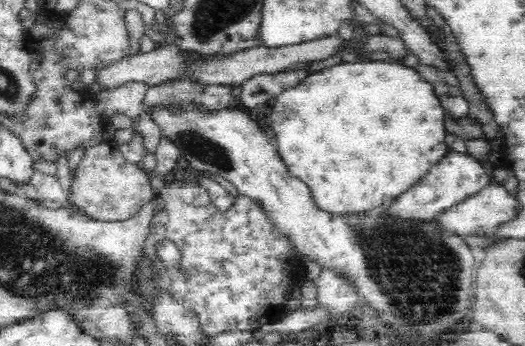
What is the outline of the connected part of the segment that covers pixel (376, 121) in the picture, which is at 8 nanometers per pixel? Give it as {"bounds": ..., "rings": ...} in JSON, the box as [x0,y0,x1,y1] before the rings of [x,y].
{"bounds":[268,59,449,214],"rings":[[[339,59],[337,62],[327,64],[326,68],[320,71],[308,73],[302,80],[298,80],[294,86],[284,88],[282,92],[275,96],[271,101],[272,113],[268,117],[268,123],[275,132],[275,146],[281,159],[286,163],[288,170],[304,181],[311,190],[312,196],[316,204],[326,212],[334,214],[342,214],[342,212],[362,212],[368,208],[376,208],[378,204],[382,204],[388,196],[394,199],[401,192],[410,188],[412,184],[416,184],[416,180],[420,180],[422,176],[426,176],[426,172],[430,170],[433,164],[436,164],[446,153],[449,152],[446,142],[445,120],[447,118],[446,111],[438,96],[434,93],[432,83],[422,79],[414,67],[405,66],[404,63],[394,60],[372,60],[372,59],[356,59],[351,60]]]}

